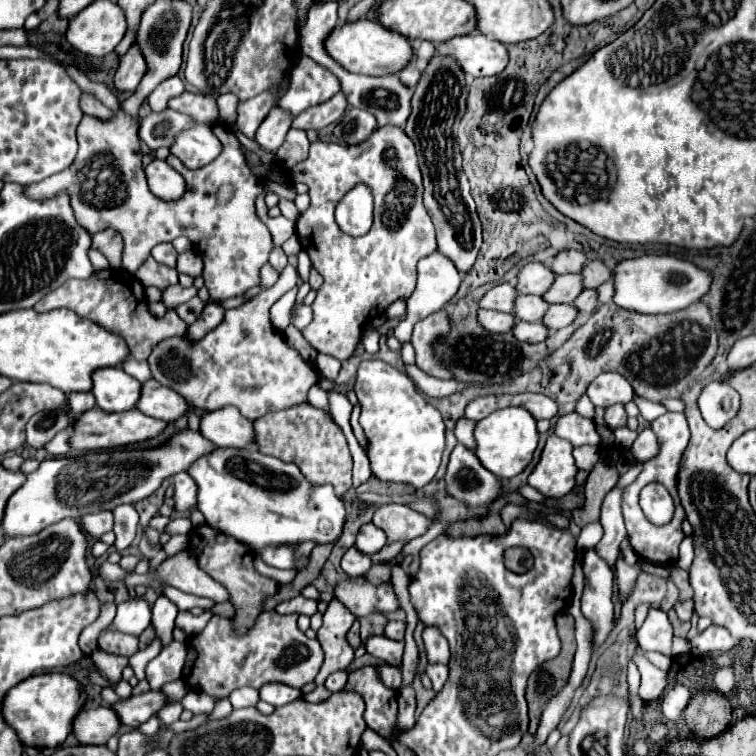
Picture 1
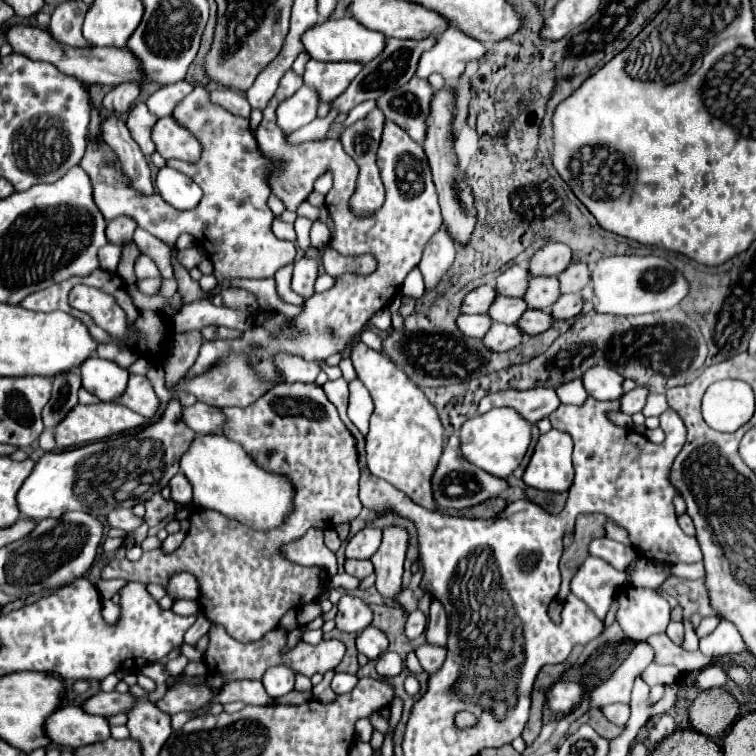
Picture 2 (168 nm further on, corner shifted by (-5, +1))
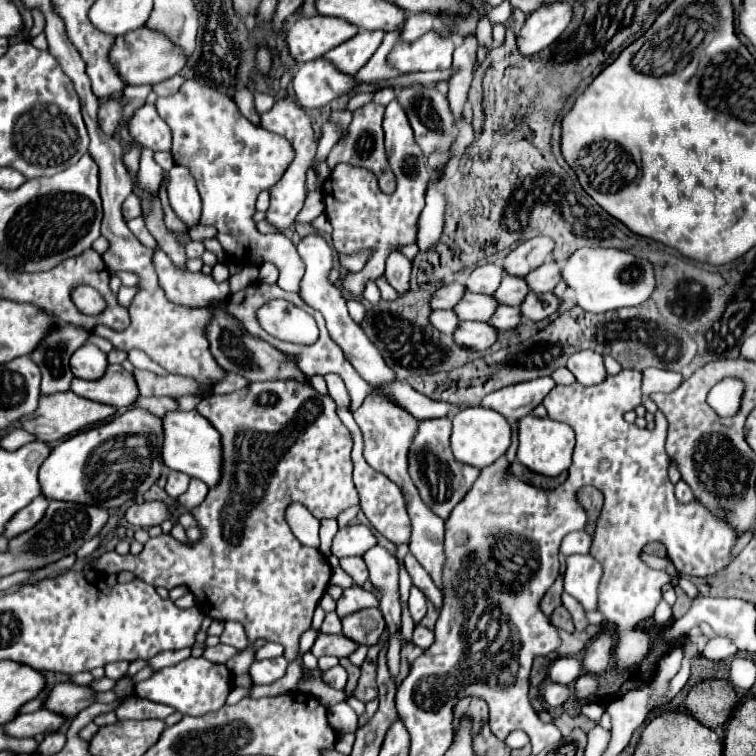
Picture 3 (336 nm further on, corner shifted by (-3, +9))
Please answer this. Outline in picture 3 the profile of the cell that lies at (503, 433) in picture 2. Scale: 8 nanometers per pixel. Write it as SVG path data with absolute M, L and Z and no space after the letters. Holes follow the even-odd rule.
M466 407L452 417L452 435L450 449L460 463L468 463L476 469L484 469L492 465L500 455L506 453L512 439L510 423L496 411L484 407Z

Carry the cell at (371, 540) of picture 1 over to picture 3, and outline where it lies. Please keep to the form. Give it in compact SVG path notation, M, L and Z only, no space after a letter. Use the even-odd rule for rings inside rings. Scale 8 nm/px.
M346 525L338 529L332 541L332 555L348 557L348 555L364 555L370 547L376 545L376 537L364 525Z

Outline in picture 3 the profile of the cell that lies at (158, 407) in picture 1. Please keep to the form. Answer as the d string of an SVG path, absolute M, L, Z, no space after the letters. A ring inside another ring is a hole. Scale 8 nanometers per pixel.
M108 365L106 375L102 375L102 379L84 381L74 377L70 391L90 401L112 405L118 411L128 409L130 403L134 403L138 397L138 387L134 383L134 377L128 371L124 371L120 365Z

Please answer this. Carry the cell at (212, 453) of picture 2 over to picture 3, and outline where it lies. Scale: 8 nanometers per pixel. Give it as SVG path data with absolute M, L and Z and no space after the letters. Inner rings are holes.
M168 411L162 417L164 445L162 459L164 465L172 471L182 471L190 477L204 481L208 487L214 487L220 481L222 473L222 443L218 431L208 419L198 415L198 411Z

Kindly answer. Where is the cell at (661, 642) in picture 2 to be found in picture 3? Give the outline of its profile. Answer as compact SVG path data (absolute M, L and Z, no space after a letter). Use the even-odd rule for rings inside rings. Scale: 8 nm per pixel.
M662 599L660 603L658 603L658 607L656 607L656 611L654 611L654 619L656 619L656 623L666 623L668 619L672 617L672 611L670 611L670 605Z

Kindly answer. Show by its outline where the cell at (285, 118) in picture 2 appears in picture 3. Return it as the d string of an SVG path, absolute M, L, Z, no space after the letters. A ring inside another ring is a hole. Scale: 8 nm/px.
M324 57L300 65L292 81L298 103L308 109L324 107L334 97L348 95L358 85L360 81L352 75L342 75L342 71L338 71L338 67L328 63Z

